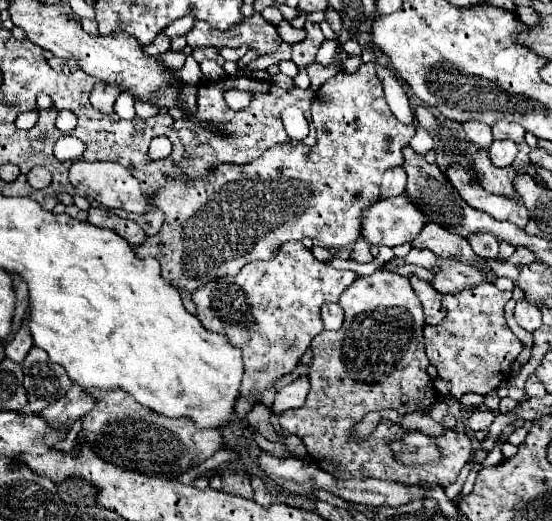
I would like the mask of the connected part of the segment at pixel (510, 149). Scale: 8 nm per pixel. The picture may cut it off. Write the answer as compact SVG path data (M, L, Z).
M493 141L493 145L489 147L489 157L495 167L509 167L517 157L517 143Z

